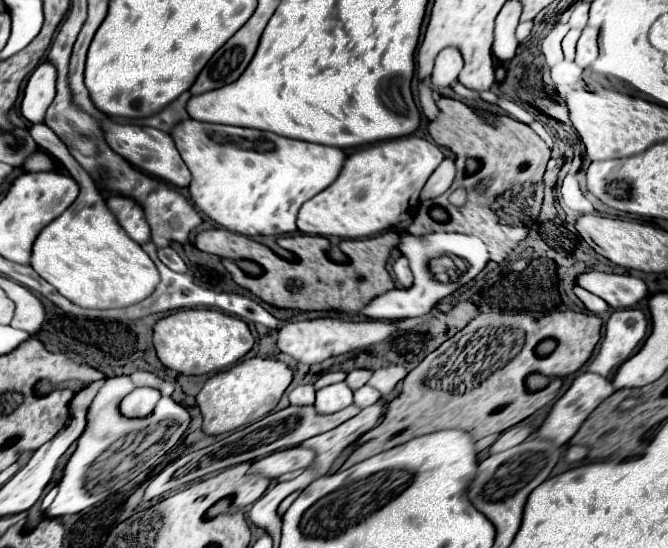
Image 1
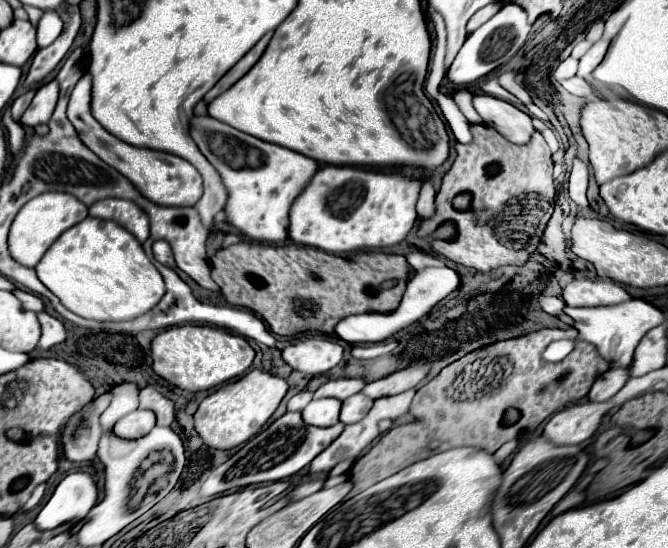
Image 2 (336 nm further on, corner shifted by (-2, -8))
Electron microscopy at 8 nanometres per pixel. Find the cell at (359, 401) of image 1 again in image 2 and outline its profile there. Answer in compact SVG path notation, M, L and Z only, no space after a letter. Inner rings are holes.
M354 394L350 398L346 398L342 402L342 410L340 410L340 422L342 424L356 424L360 422L372 408L374 400L364 396L364 394Z

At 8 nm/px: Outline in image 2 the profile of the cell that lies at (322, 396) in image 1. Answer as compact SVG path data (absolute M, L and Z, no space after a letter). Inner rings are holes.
M322 398L322 400L312 400L304 410L302 410L302 420L310 426L334 426L338 424L338 414L340 414L342 402L336 398Z

